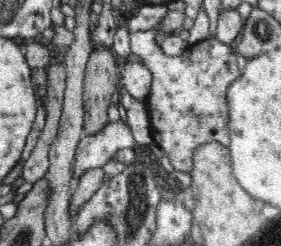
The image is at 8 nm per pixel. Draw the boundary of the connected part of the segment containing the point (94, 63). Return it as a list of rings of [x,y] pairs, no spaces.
[[[93,49],[85,66],[83,80],[83,134],[93,136],[110,124],[107,110],[111,106],[111,96],[119,89],[120,69],[113,51]]]

